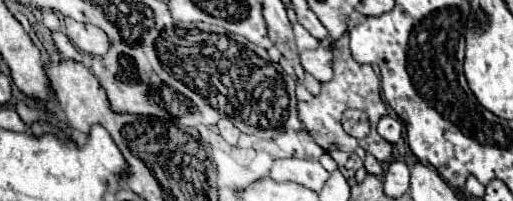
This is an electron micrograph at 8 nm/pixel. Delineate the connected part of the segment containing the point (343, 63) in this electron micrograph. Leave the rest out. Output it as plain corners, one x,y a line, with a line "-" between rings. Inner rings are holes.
344,33
338,41
334,41
334,77
332,77
332,81
322,83
320,95
316,95
312,101
298,103
298,119
302,121
302,125
306,127
310,137
322,149
326,149
328,145
336,147
340,151
354,151
356,147
362,147
364,151
370,151
378,161
388,161
392,157
392,145
386,139
382,139
376,131
376,123
382,115
386,115
386,105
380,99
380,79
370,65
362,65
362,63
354,61
354,57
350,55
350,47
348,47
348,33
-
346,109
360,109
368,115
368,119
370,119
370,135
368,137
354,139
342,129
340,117

